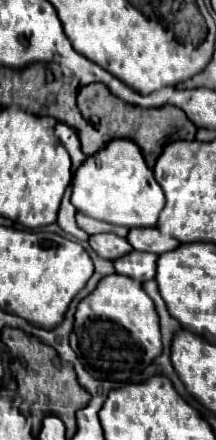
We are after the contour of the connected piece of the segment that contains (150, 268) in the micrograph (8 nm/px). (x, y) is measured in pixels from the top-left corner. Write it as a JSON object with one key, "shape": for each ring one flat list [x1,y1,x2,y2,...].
{"shape":[[133,251,127,253,125,257,117,259,115,263,115,271,119,275,131,277,139,283,151,281,155,279,155,269,157,269,157,255,155,253,143,253,143,251]]}

